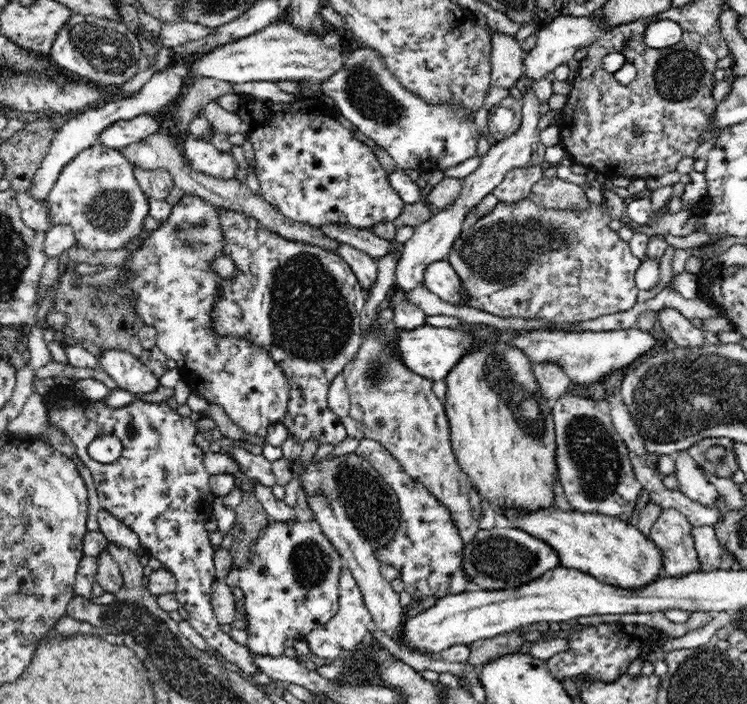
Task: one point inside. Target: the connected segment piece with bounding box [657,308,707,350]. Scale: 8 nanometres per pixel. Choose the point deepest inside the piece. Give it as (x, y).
(680, 329)

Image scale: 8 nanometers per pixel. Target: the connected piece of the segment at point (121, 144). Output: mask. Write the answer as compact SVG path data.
M140 115L132 120L118 120L100 132L98 143L120 150L129 144L140 142L150 134L160 132L160 120L150 115Z

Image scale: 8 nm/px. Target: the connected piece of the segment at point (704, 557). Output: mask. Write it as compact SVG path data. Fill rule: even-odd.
M694 527L691 531L694 547L698 551L698 559L702 565L702 571L710 571L720 568L722 545L718 541L714 527Z

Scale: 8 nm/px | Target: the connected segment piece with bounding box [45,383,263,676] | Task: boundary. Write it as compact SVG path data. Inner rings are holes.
M56 383L55 390L45 398L54 402L46 409L50 421L66 433L74 443L80 461L88 467L101 508L136 532L148 554L161 562L161 568L174 573L178 580L178 588L175 588L177 600L188 612L187 620L192 628L202 635L208 646L238 666L245 676L262 674L248 647L236 643L228 633L224 633L213 613L210 595L216 576L214 548L204 525L213 514L214 496L210 493L210 474L203 464L205 454L195 442L196 422L177 414L169 404L142 400L134 400L117 410L106 407L104 400L89 401L92 402L91 410L65 406L68 405L66 400L72 404L78 398L75 388L63 390ZM58 400L65 400L65 405L58 405ZM130 430L136 431L134 438L131 438ZM102 435L116 436L121 440L124 450L120 460L100 464L90 458L88 444Z

